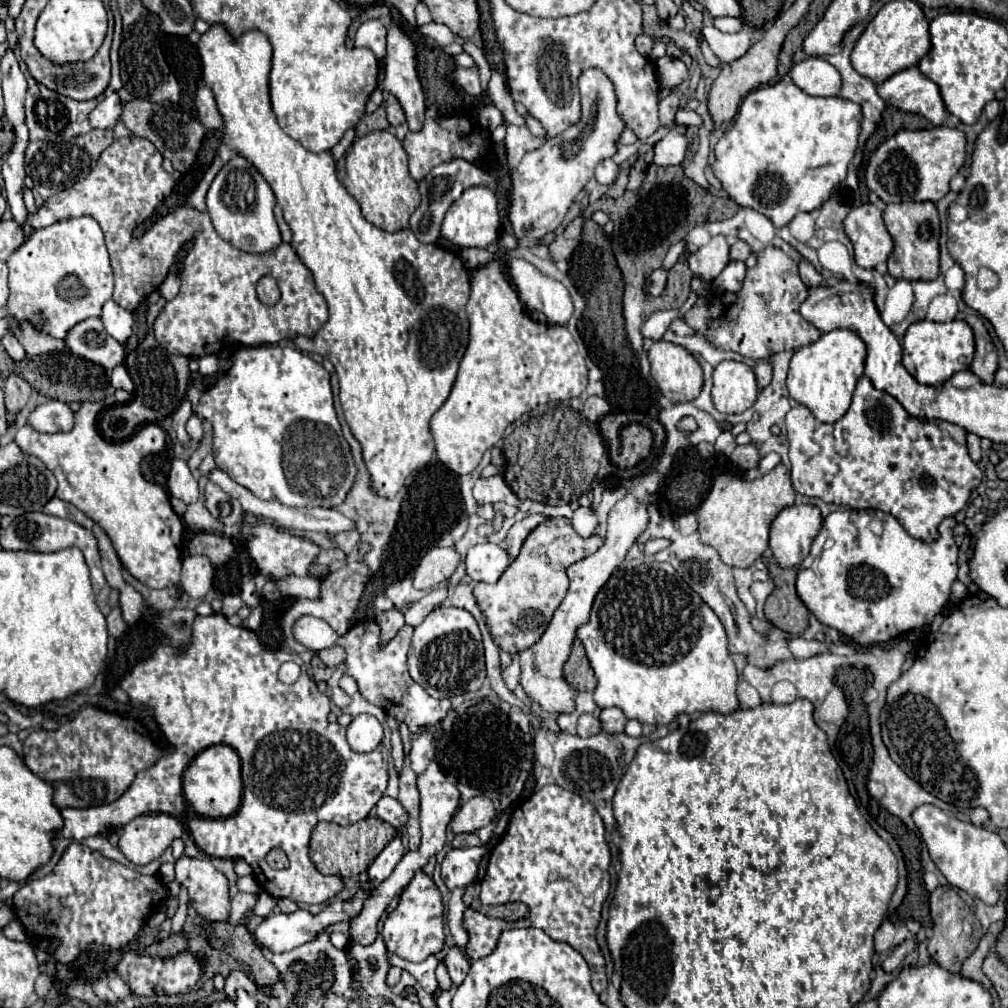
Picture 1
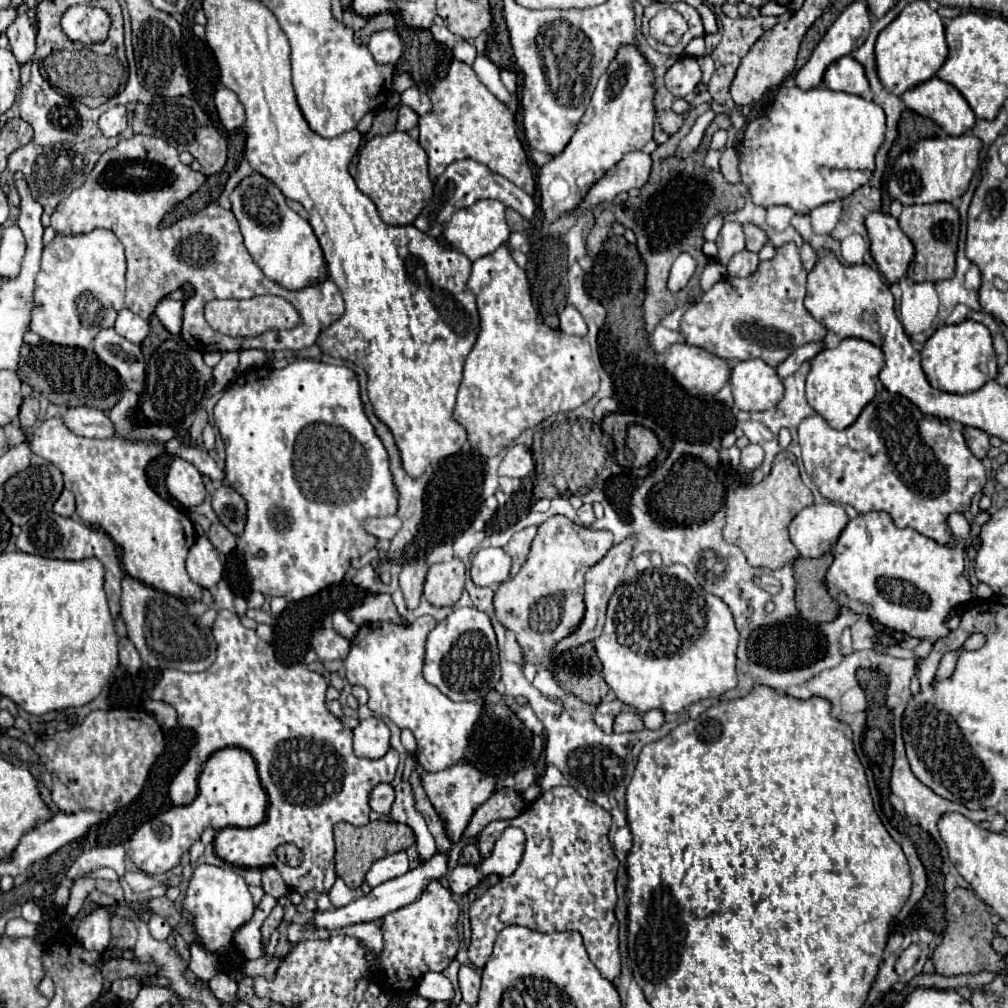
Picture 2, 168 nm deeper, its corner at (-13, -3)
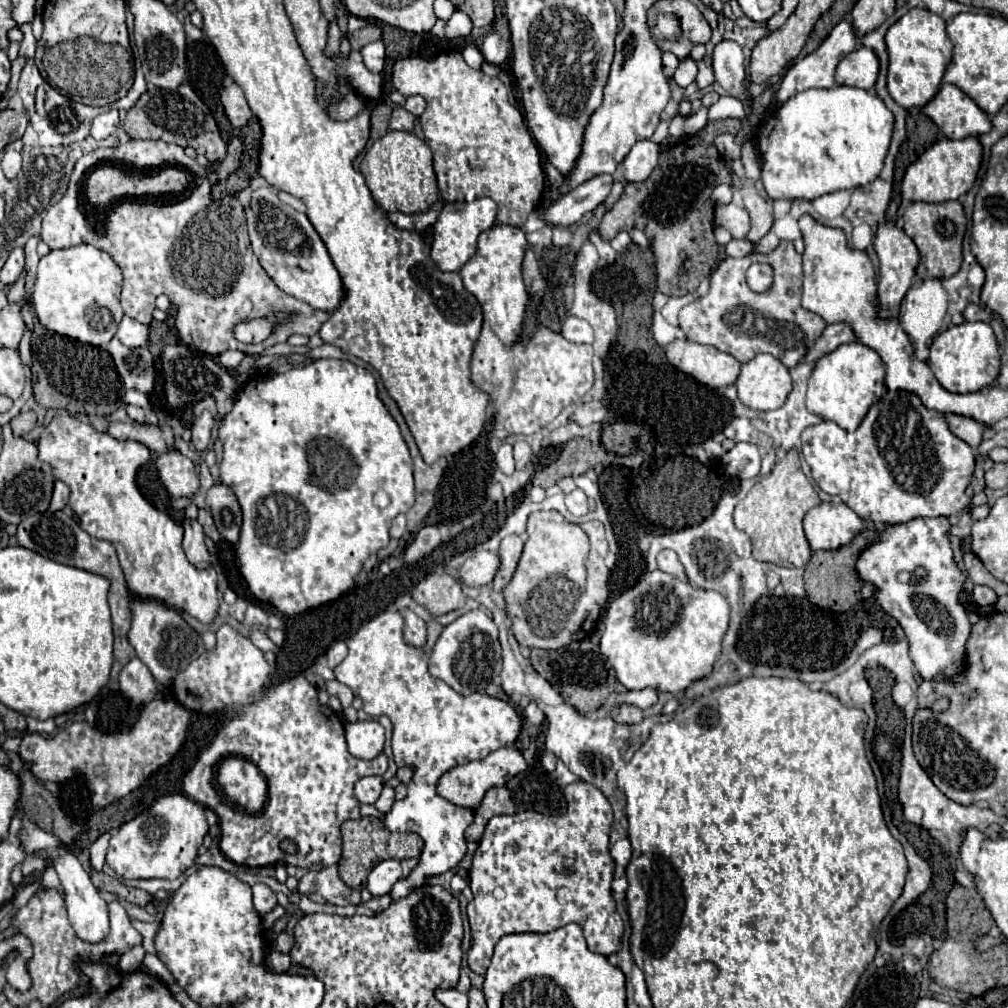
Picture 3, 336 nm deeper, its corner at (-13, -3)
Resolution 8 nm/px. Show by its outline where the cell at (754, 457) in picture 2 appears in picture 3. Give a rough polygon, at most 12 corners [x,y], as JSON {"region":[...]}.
{"region":[[738,442],[722,458],[730,476],[754,478],[760,472],[756,444]]}

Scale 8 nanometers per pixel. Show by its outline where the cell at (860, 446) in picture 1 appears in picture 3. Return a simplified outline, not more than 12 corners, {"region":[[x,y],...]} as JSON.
{"region":[[888,390],[854,432],[802,432],[826,494],[878,526],[960,514],[976,466]]}

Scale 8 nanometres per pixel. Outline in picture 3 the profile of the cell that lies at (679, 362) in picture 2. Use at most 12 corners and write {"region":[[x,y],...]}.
{"region":[[688,340],[670,342],[674,368],[710,388],[740,374],[734,356]]}

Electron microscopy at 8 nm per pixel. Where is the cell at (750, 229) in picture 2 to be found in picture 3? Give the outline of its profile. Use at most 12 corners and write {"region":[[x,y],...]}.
{"region":[[752,186],[734,190],[750,214],[746,240],[756,244],[772,228],[772,206]]}

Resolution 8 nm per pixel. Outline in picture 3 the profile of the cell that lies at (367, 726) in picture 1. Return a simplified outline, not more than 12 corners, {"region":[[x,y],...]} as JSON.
{"region":[[376,720],[346,724],[352,756],[372,760],[382,752],[384,728]]}

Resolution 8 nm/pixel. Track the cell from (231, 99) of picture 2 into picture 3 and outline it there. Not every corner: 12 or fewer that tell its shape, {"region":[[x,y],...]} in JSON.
{"region":[[230,84],[220,94],[226,116],[234,128],[250,120],[240,86]]}

